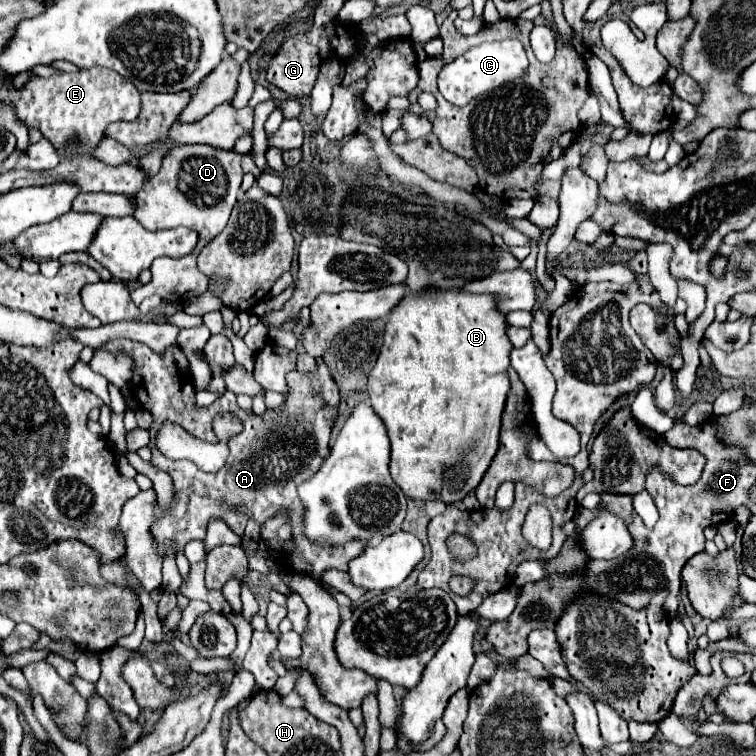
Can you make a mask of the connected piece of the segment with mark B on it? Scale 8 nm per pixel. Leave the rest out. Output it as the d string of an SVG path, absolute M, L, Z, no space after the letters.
M428 289L420 295L406 295L404 301L400 301L398 307L394 307L390 317L386 319L384 345L382 345L378 361L376 361L376 365L374 365L374 369L370 371L370 377L368 377L368 395L370 395L370 403L372 403L374 413L382 419L382 423L388 429L388 437L390 437L390 443L392 443L392 461L390 461L392 479L404 491L404 495L408 495L410 499L444 501L444 503L450 505L450 503L462 501L470 491L474 491L478 487L480 479L484 477L492 457L498 451L500 417L502 417L506 395L508 395L508 389L510 389L506 369L510 367L512 343L508 341L506 329L508 329L506 315L498 311L496 299L492 295L490 297L488 295L472 295L472 293L464 293L464 291L432 291L432 289Z

